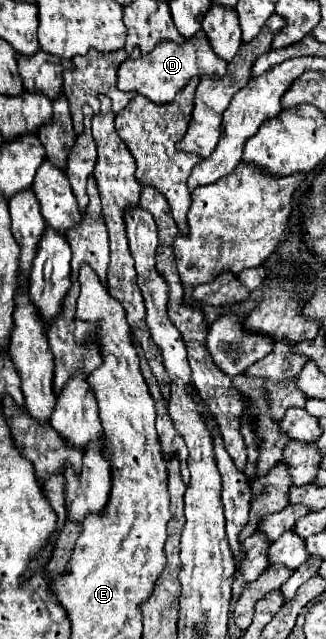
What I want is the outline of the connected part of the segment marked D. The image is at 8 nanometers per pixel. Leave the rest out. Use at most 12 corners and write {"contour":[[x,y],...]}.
{"contour":[[204,31],[126,59],[118,89],[170,103],[194,75],[224,75]]}

